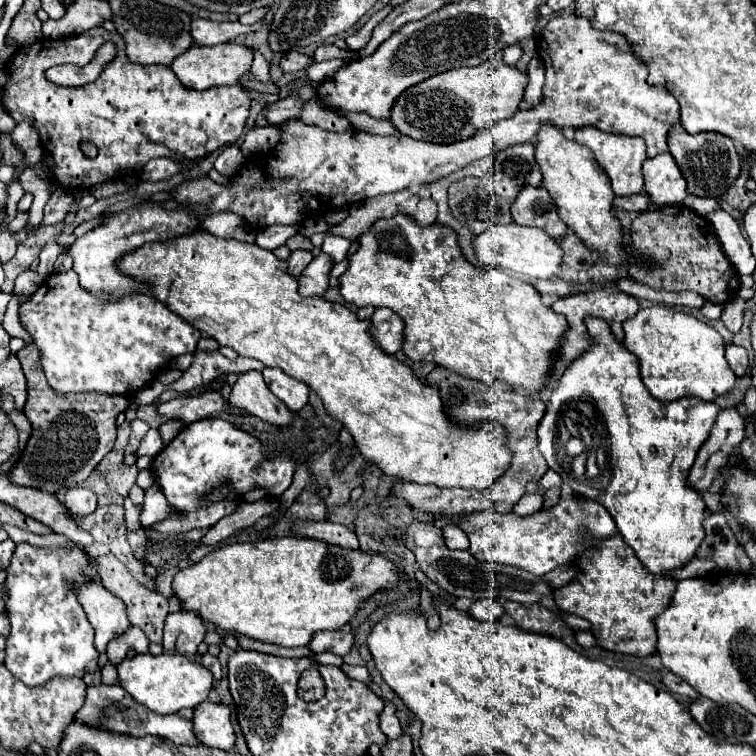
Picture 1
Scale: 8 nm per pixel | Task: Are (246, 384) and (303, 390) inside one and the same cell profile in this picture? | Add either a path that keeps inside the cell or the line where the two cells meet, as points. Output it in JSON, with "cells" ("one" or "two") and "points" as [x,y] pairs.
{"cells":"two","points":[[262,371],[265,385],[268,386],[270,392],[272,392],[272,394],[274,394],[276,398],[279,398],[293,413]]}

